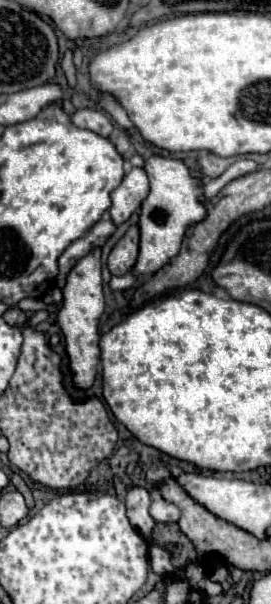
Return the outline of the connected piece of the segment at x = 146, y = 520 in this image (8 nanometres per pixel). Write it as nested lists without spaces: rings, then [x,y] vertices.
[[[131,488],[125,496],[127,516],[133,528],[137,528],[137,532],[141,532],[145,540],[151,540],[151,534],[155,528],[155,520],[149,514],[149,504],[151,504],[151,496],[145,488]]]

